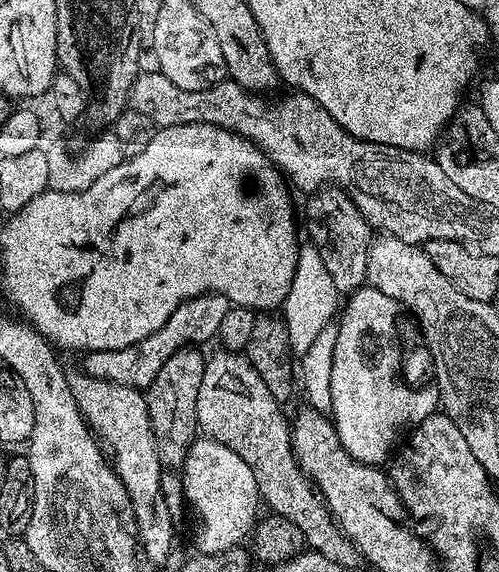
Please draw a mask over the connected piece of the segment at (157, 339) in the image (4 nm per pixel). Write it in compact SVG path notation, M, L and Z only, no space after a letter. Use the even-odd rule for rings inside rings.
M203 293L201 296L190 297L178 305L173 315L166 320L158 331L129 347L119 349L103 349L89 351L84 354L83 371L95 378L105 378L119 382L122 385L131 385L141 391L151 385L161 371L165 359L169 359L177 350L212 339L218 334L225 315L231 308L230 302L220 293Z

